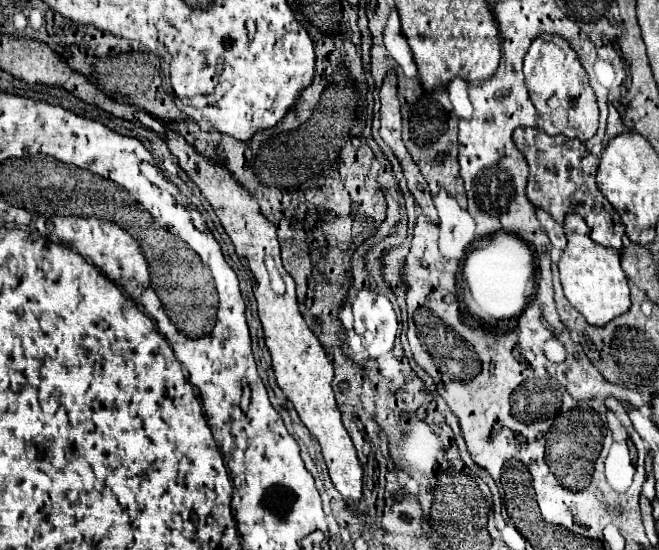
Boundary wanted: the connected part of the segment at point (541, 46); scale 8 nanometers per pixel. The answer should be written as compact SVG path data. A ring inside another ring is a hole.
M542 34L536 38L524 58L524 76L530 92L530 100L534 102L540 126L546 134L556 136L564 134L566 138L578 138L582 142L590 140L598 130L598 104L594 90L588 84L588 76L580 66L576 52L562 38ZM556 106L556 112L552 112Z

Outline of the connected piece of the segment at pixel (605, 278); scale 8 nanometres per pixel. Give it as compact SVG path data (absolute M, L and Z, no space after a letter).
M570 214L566 218L564 230L566 230L568 246L566 246L566 250L558 262L558 270L560 270L560 280L562 280L564 294L566 294L568 302L576 310L580 310L580 314L592 326L604 326L610 320L614 320L616 316L628 312L630 288L628 288L626 274L620 266L618 250L604 248L604 246L596 244L590 238L588 224L576 214Z

